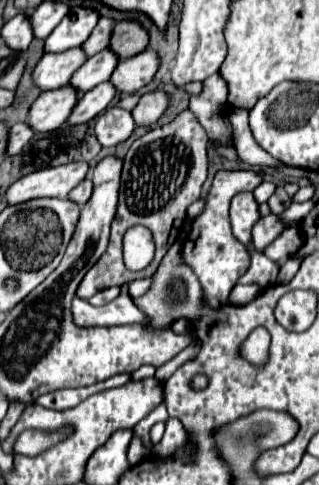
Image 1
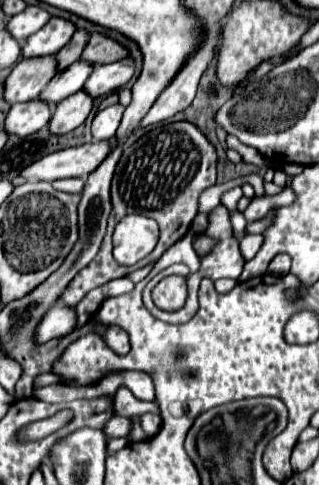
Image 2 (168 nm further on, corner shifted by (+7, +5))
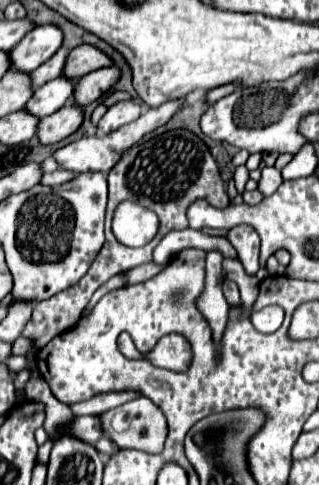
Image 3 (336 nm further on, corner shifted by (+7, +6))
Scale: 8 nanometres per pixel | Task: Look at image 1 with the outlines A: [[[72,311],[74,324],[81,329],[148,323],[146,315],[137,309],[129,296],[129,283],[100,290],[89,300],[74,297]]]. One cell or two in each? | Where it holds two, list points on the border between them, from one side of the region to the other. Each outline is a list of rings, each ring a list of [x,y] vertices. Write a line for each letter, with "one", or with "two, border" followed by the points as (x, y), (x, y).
A: two, border (119, 287), (117, 296), (108, 303), (94, 306), (86, 301)

